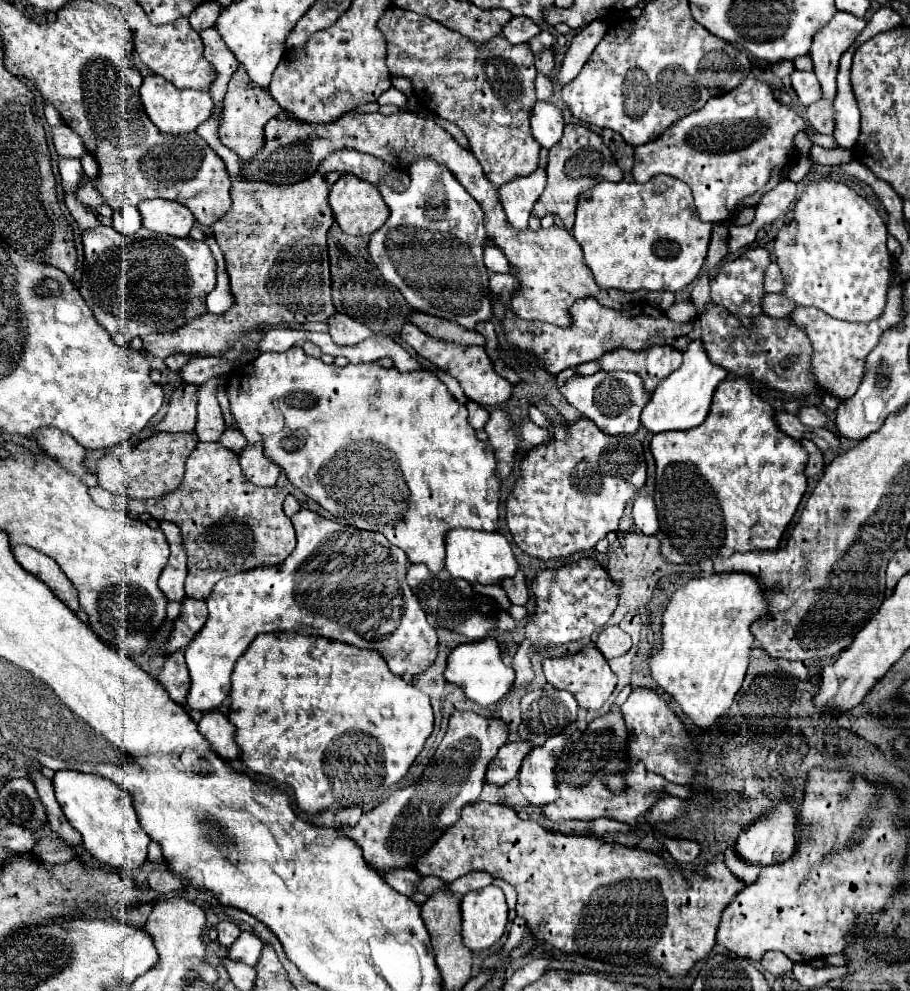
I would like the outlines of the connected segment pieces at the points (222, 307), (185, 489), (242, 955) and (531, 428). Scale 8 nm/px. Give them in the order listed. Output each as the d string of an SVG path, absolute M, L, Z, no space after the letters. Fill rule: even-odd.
M205 236L205 244L211 248L213 258L217 262L217 286L215 286L215 290L211 290L207 294L205 304L207 304L209 312L223 314L225 310L229 310L229 306L233 306L231 294L229 294L229 276L227 276L227 268L225 268L225 258L213 236Z
M197 442L197 448L191 452L191 456L185 462L185 476L173 492L167 492L157 498L147 500L131 500L119 494L111 494L107 490L101 490L99 486L89 488L89 496L97 506L109 508L109 510L125 510L125 504L131 502L131 510L135 514L147 512L151 518L163 522L173 522L179 526L183 536L183 546L187 552L187 580L185 580L185 594L195 600L207 600L213 586L231 574L239 574L257 566L279 566L285 562L285 558L295 548L295 528L291 520L283 512L283 500L287 492L279 486L255 486L251 484L239 466L239 456L233 454L233 450L221 446L221 442Z
M243 932L239 940L229 948L229 958L233 962L243 962L247 966L255 966L263 950L263 942L255 932Z
M525 418L525 420L521 422L521 426L519 426L519 434L521 434L521 438L523 438L525 442L535 444L535 446L541 444L543 440L545 440L545 442L549 440L549 432L547 432L545 428L533 424L529 418Z

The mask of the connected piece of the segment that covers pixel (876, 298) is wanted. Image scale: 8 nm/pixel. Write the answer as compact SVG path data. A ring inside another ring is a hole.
M821 178L807 184L797 204L793 206L793 214L793 220L777 232L777 238L773 242L773 260L779 264L785 278L785 288L781 294L793 300L797 306L815 306L837 320L877 320L883 314L887 302L887 288L893 266L893 256L889 256L885 244L887 228L879 212L849 186L831 178Z

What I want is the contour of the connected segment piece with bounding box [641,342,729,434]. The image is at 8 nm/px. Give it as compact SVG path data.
M691 342L687 352L683 352L683 366L675 370L671 376L663 378L659 386L653 390L651 400L643 408L641 424L653 432L667 432L667 430L689 430L705 422L711 406L711 398L719 382L723 382L729 374L721 370L721 366L713 366L709 358L705 358L705 350L701 350L701 342Z

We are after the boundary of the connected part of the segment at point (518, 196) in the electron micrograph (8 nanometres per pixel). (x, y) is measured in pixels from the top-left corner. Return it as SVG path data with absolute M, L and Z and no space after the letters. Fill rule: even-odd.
M535 170L529 176L511 180L505 186L501 186L499 192L501 204L505 208L511 226L517 226L517 230L527 226L533 204L541 196L543 188L545 188L545 170Z

